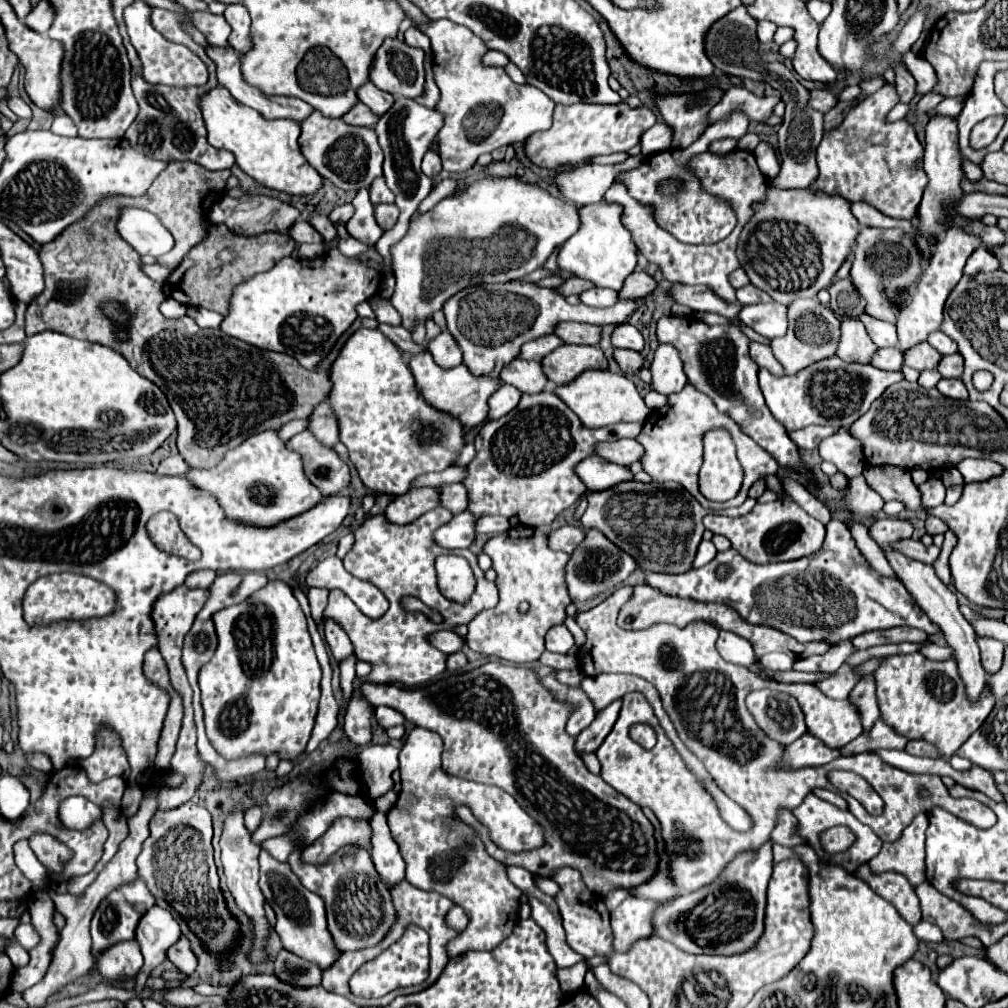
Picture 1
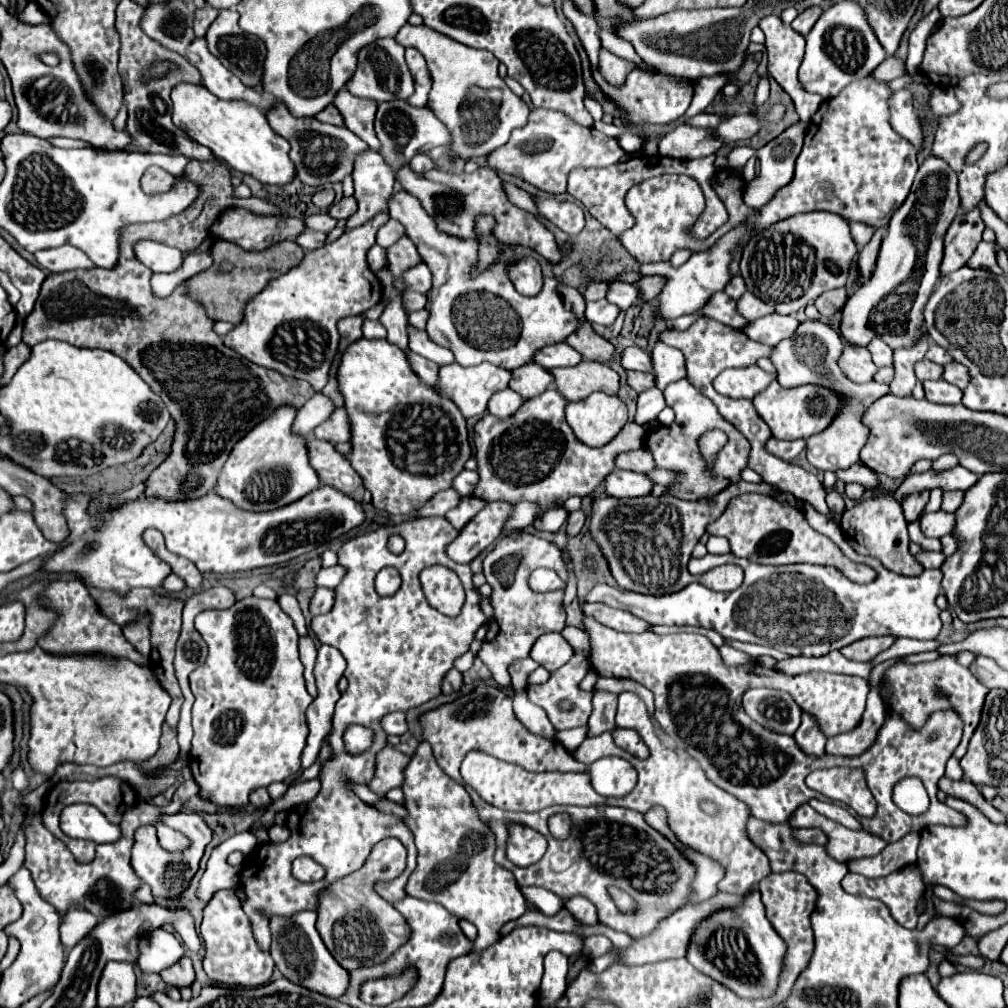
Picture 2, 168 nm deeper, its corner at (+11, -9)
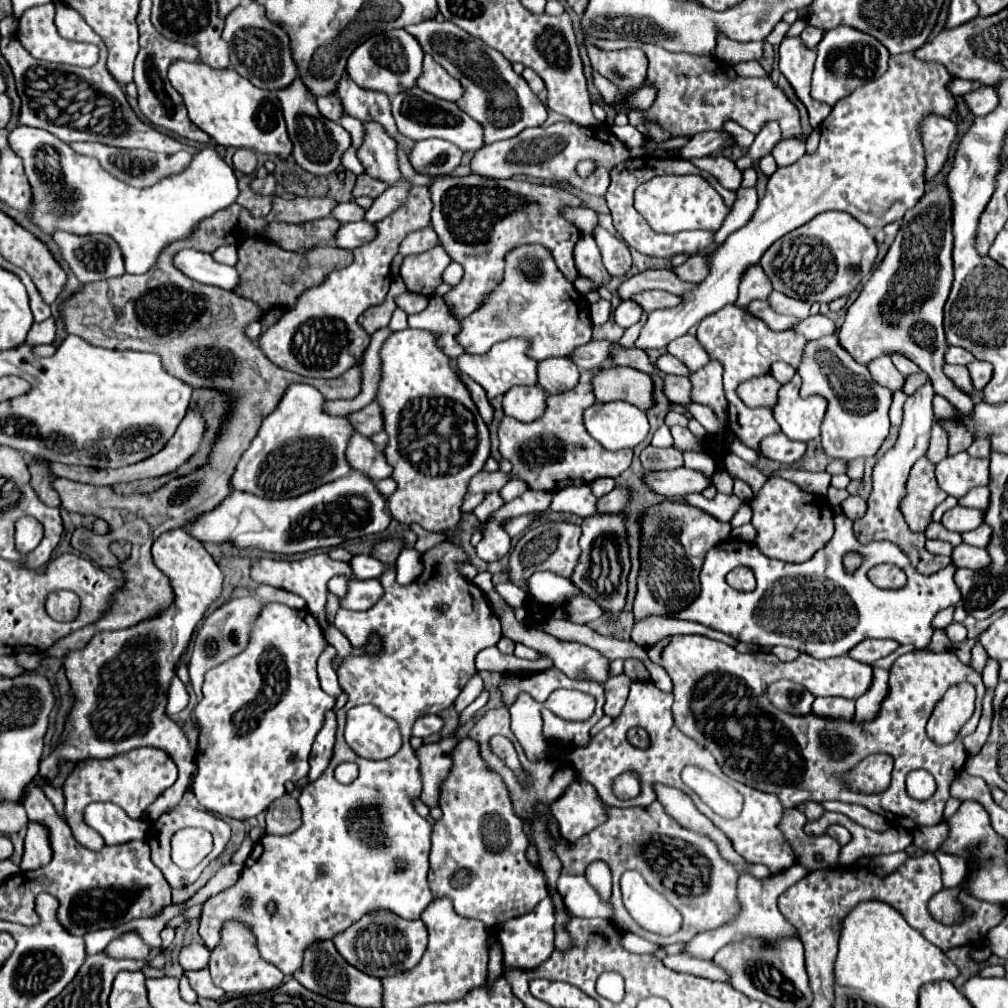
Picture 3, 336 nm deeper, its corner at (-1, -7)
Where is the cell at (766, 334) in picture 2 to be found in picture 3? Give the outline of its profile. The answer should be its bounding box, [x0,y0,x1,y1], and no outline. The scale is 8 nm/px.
[792,315,836,339]

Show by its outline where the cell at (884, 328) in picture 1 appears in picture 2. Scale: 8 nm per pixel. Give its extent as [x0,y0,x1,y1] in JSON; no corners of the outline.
[868,339,892,367]

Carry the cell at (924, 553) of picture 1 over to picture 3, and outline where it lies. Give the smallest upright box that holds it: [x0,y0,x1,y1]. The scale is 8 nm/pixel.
[950,543,990,571]

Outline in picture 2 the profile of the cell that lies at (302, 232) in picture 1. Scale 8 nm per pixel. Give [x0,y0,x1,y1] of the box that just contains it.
[296,229,326,251]

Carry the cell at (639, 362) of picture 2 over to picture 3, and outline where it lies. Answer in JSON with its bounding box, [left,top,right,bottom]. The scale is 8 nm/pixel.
[654,353,688,375]

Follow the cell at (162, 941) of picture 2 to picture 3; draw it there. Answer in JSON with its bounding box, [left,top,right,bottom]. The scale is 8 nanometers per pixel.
[178,943,210,971]

